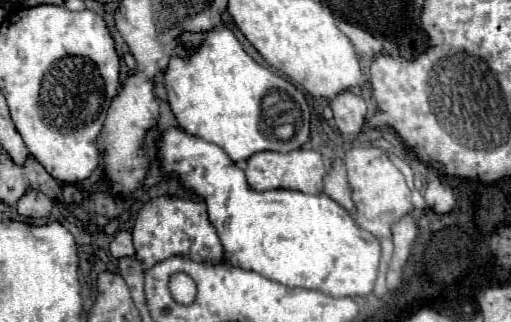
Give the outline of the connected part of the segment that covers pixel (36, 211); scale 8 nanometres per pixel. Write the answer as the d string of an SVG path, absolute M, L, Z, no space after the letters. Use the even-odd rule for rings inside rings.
M29 191L17 201L19 215L27 219L47 219L51 215L51 209L53 209L53 203L43 193L37 193L37 191Z

